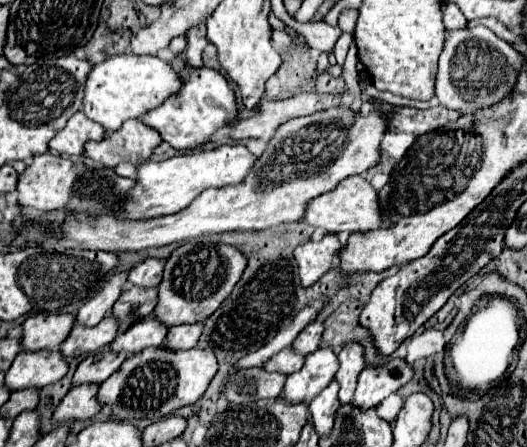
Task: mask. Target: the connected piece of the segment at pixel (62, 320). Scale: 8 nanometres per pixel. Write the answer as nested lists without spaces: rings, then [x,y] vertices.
[[[36,313],[22,323],[22,349],[42,351],[58,349],[74,327],[74,315]]]

